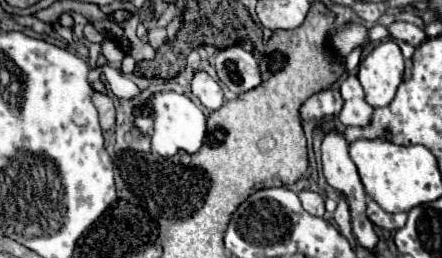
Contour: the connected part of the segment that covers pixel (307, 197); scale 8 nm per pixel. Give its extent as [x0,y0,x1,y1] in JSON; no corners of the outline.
[300,191,324,217]

